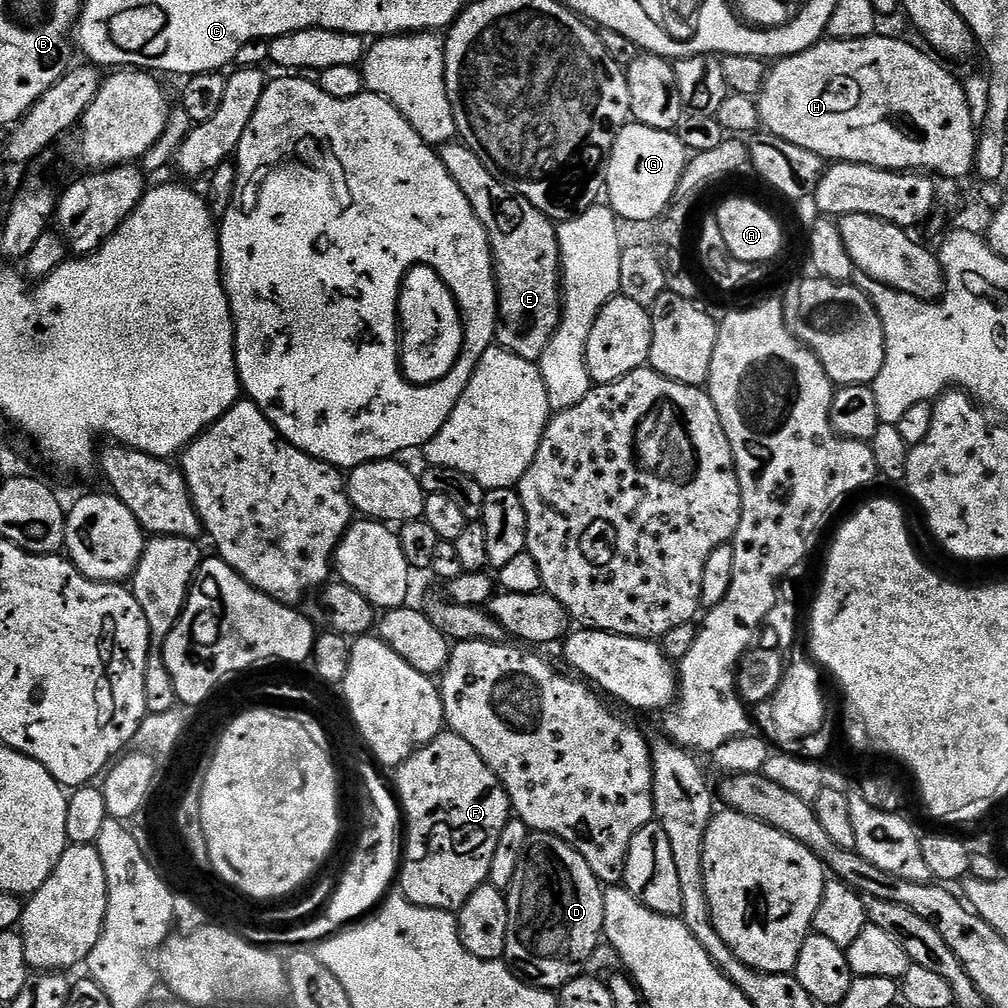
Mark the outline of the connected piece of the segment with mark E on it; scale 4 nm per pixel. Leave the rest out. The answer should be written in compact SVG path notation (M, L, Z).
M463 142L441 144L438 151L440 160L446 166L450 178L454 178L454 182L458 182L458 190L462 190L462 194L466 194L474 214L482 222L482 226L488 235L488 244L492 247L492 266L496 270L496 293L500 299L500 323L496 326L496 344L507 350L510 354L518 354L518 358L539 362L546 350L546 346L552 341L556 327L560 325L560 313L562 311L562 277L560 275L560 247L556 237L557 225L549 220L548 217L542 215L533 204L526 202L526 198L522 198L518 193L509 190L505 184L498 182L498 178L494 178L494 174L490 174L490 170L486 170L486 166L482 166L482 158L478 158L478 154L474 154L474 150L470 150Z

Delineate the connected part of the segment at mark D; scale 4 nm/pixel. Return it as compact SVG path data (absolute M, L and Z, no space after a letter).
M532 832L518 858L518 870L506 890L508 925L506 946L502 957L508 969L536 988L559 990L581 975L584 963L602 944L604 931L604 888L598 877L586 866L586 858L578 854L566 841L548 832Z

